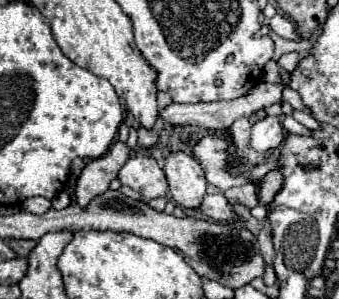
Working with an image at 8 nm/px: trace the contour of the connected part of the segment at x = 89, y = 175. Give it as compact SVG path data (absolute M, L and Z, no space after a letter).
M115 141L105 155L87 161L85 169L77 179L77 189L75 189L75 197L79 205L87 205L91 197L105 193L109 183L117 177L117 171L123 167L123 163L129 157L131 157L131 149L127 147L127 143Z

